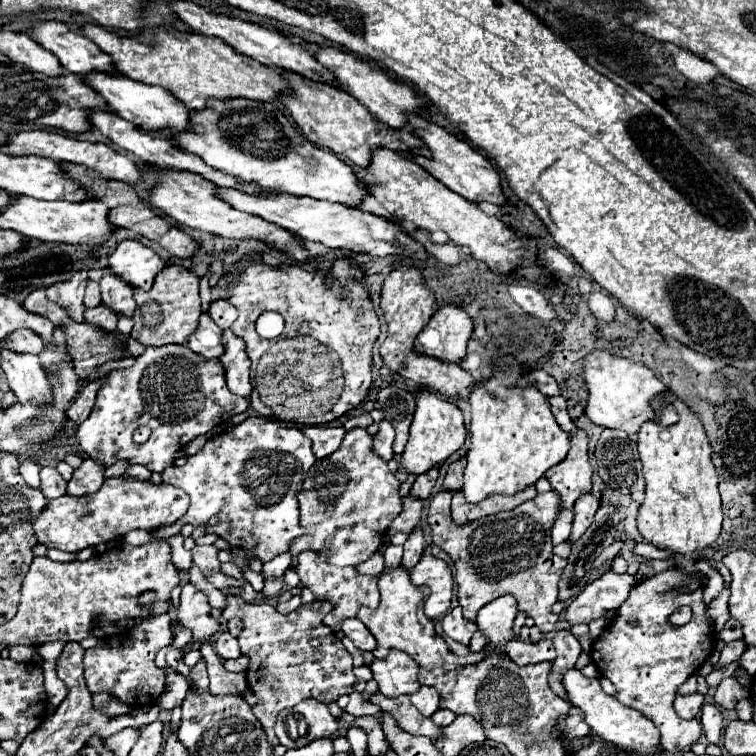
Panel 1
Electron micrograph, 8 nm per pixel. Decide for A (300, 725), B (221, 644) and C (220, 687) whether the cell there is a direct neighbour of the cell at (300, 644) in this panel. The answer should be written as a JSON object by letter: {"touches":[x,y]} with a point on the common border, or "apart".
{"A":{"touches":[292,706]},"B":{"touches":[238,646]},"C":{"touches":[246,681]}}

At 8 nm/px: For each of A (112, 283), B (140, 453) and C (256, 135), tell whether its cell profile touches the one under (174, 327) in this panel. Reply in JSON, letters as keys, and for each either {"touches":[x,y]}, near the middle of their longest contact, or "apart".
{"A":{"touches":[135,303]},"B":{"touches":[166,344]},"C":"apart"}

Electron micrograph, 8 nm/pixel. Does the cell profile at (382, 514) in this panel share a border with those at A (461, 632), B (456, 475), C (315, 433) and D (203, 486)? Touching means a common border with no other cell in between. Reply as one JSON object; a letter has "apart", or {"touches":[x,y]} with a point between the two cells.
{"A":"apart","B":"apart","C":{"touches":[334,450]},"D":{"touches":[299,506]}}

